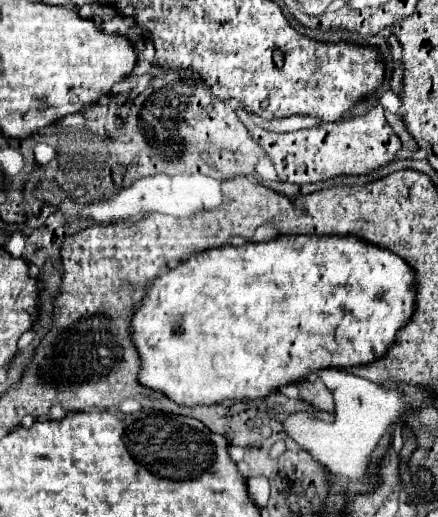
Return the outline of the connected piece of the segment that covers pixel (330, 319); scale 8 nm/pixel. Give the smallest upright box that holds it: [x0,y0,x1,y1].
[132,236,418,408]

